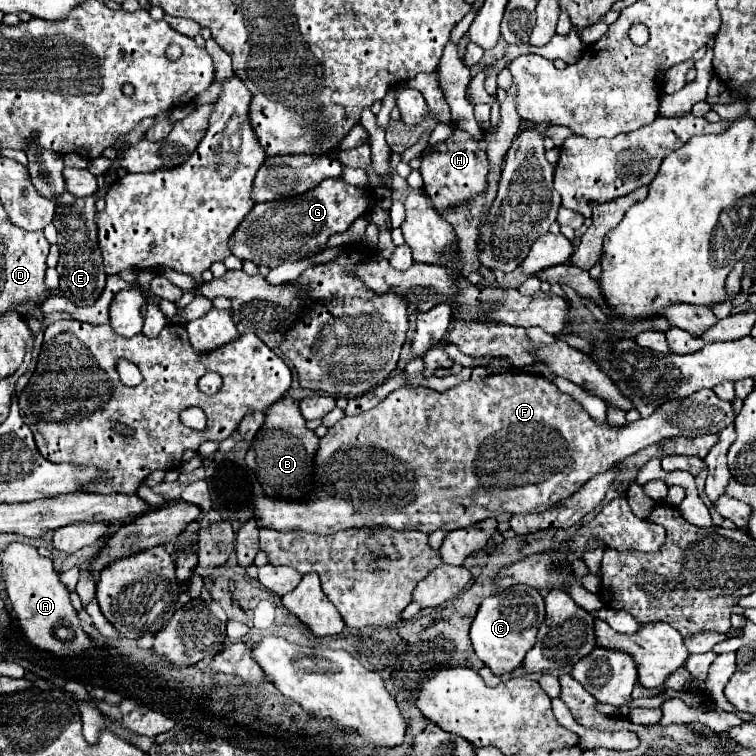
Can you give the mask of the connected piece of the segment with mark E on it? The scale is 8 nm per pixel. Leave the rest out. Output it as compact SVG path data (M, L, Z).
M94 196L76 200L70 206L58 206L54 224L58 228L58 248L60 248L60 260L58 260L58 276L60 276L60 290L68 300L72 300L76 306L92 306L104 286L106 286L106 272L102 264L102 252L98 246L98 228L94 222Z

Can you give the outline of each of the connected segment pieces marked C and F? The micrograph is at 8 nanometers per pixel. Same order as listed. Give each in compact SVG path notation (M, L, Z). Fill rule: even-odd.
M514 586L484 598L470 628L470 640L476 656L496 676L512 672L522 664L526 652L534 646L536 632L542 620L544 620L544 598L532 586Z
M516 368L500 372L500 374L490 374L480 382L462 382L446 392L436 392L430 388L400 388L390 392L376 408L366 410L356 416L344 416L338 420L332 428L328 428L326 436L320 438L320 450L316 452L316 466L314 466L314 498L310 502L284 502L284 500L272 500L262 496L260 502L256 502L256 522L260 522L260 528L274 528L274 530L306 530L306 532L316 532L316 534L334 534L340 530L348 528L362 528L362 526L378 526L378 528L392 528L392 530L420 530L420 532L434 532L438 528L442 530L456 530L456 528L468 528L470 524L482 522L486 518L494 518L496 514L510 512L510 514L532 514L532 512L544 512L558 500L564 500L572 496L588 478L596 476L598 470L608 470L608 466L614 466L622 462L624 458L636 454L638 450L662 442L666 438L676 438L676 436L702 436L702 434L716 434L724 426L732 424L736 418L732 404L720 400L714 390L702 388L686 398L676 398L672 402L664 402L652 416L648 418L638 418L636 422L628 422L624 426L612 426L608 422L598 424L588 412L568 394L560 392L550 380L520 372Z

